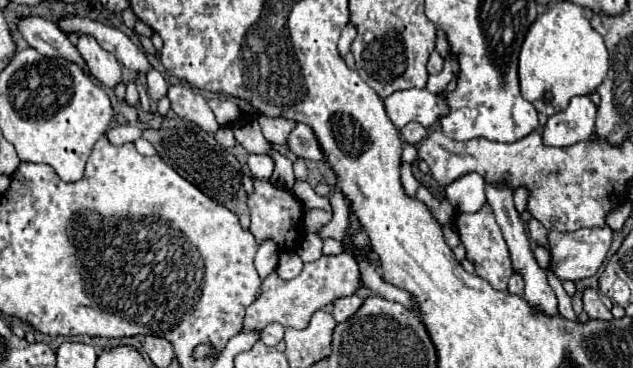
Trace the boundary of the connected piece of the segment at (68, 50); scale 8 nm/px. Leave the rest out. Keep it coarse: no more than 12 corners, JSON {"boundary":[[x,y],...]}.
{"boundary":[[41,17],[19,23],[29,47],[87,69],[77,47],[55,23]]}

